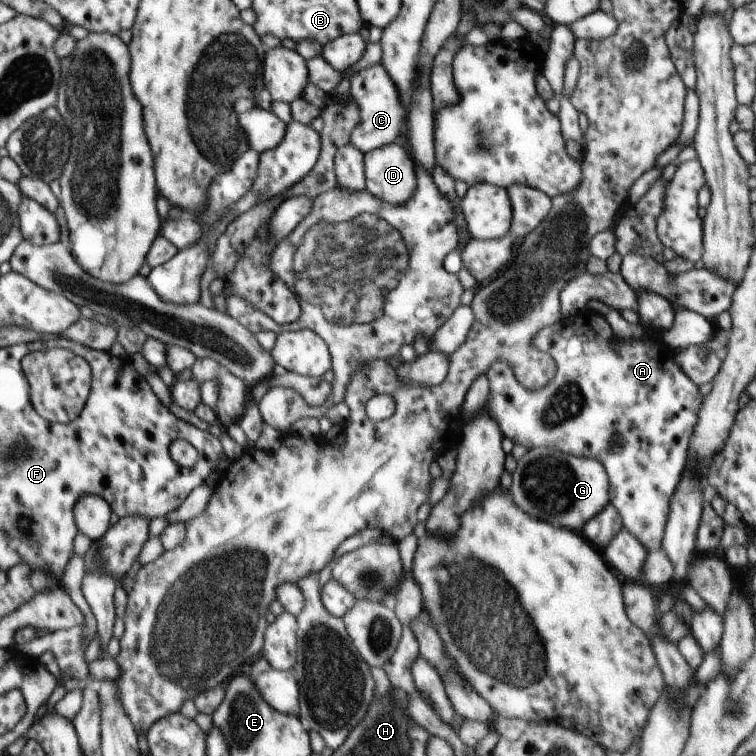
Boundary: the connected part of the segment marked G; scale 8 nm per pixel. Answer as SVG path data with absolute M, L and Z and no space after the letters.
M533 448L527 450L526 454L517 460L512 487L508 493L516 506L522 508L530 518L538 518L542 522L548 520L548 522L552 522L552 526L568 528L568 530L582 533L586 522L602 512L604 506L610 502L609 490L608 474L604 465L600 464L598 460L564 454L564 452L551 448Z

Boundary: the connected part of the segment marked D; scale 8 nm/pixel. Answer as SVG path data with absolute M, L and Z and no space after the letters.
M399 143L367 152L364 164L368 192L392 206L406 204L416 190L414 163L407 148Z

